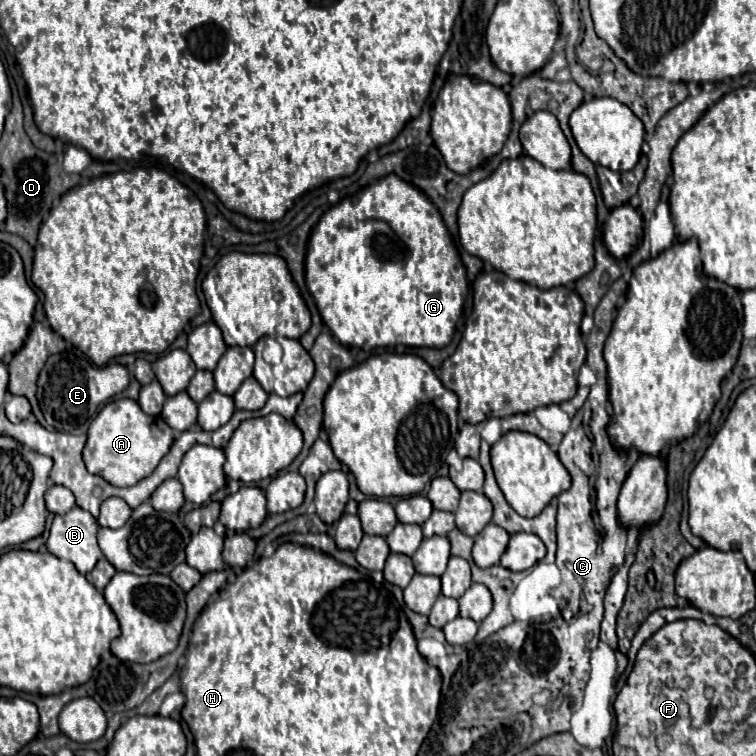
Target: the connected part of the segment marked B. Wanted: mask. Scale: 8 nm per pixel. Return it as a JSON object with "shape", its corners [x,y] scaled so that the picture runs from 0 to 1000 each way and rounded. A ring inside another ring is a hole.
{"shape":[[[101,668],[90,679],[71,684],[61,724],[69,734],[98,745],[98,750],[114,761],[135,737],[127,705],[130,689]]]}

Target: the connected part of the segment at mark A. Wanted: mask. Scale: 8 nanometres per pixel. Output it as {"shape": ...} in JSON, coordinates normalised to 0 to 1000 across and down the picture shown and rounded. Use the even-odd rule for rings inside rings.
{"shape":[[[153,528],[140,533],[119,560],[111,610],[119,626],[138,631],[153,644],[169,644],[180,642],[209,618],[228,591],[228,583],[230,570],[214,552],[193,549],[177,528]]]}

